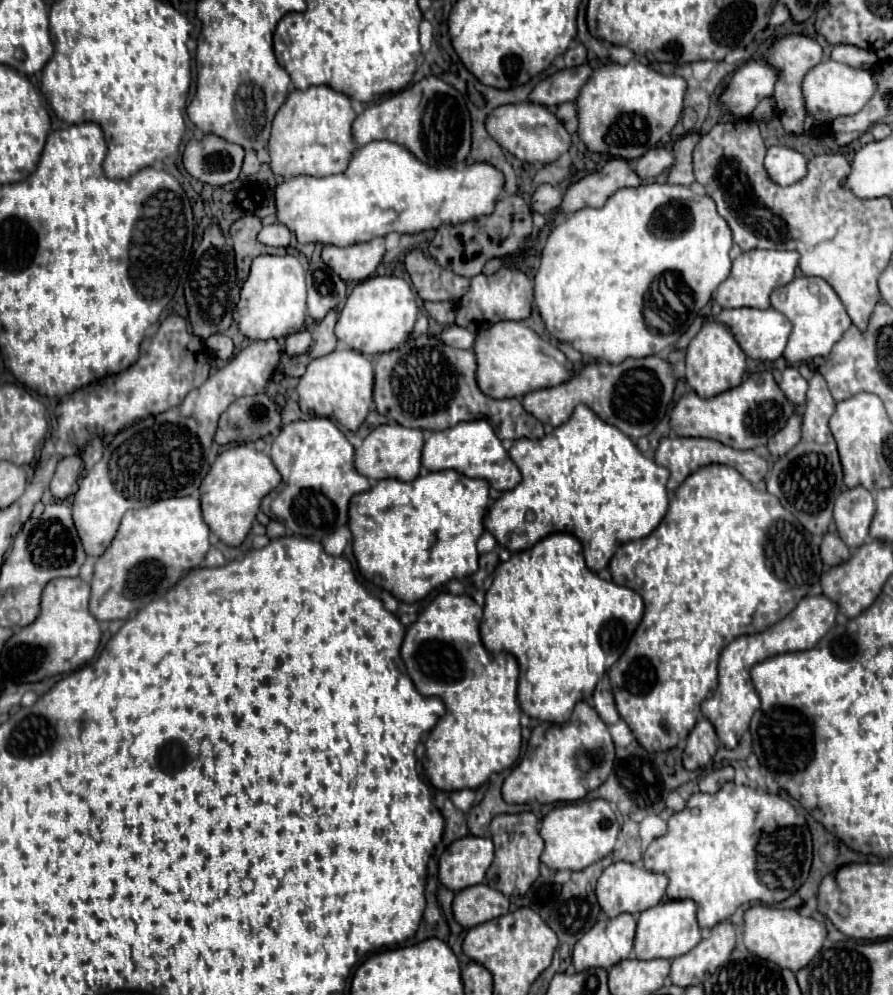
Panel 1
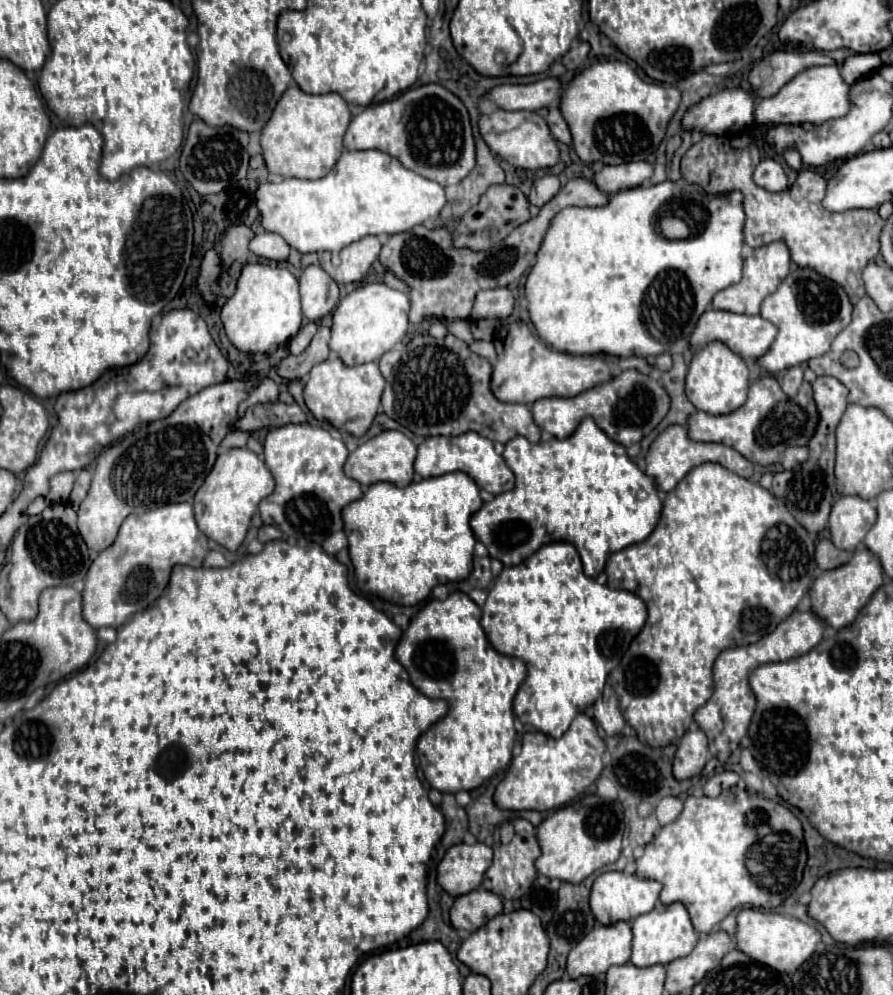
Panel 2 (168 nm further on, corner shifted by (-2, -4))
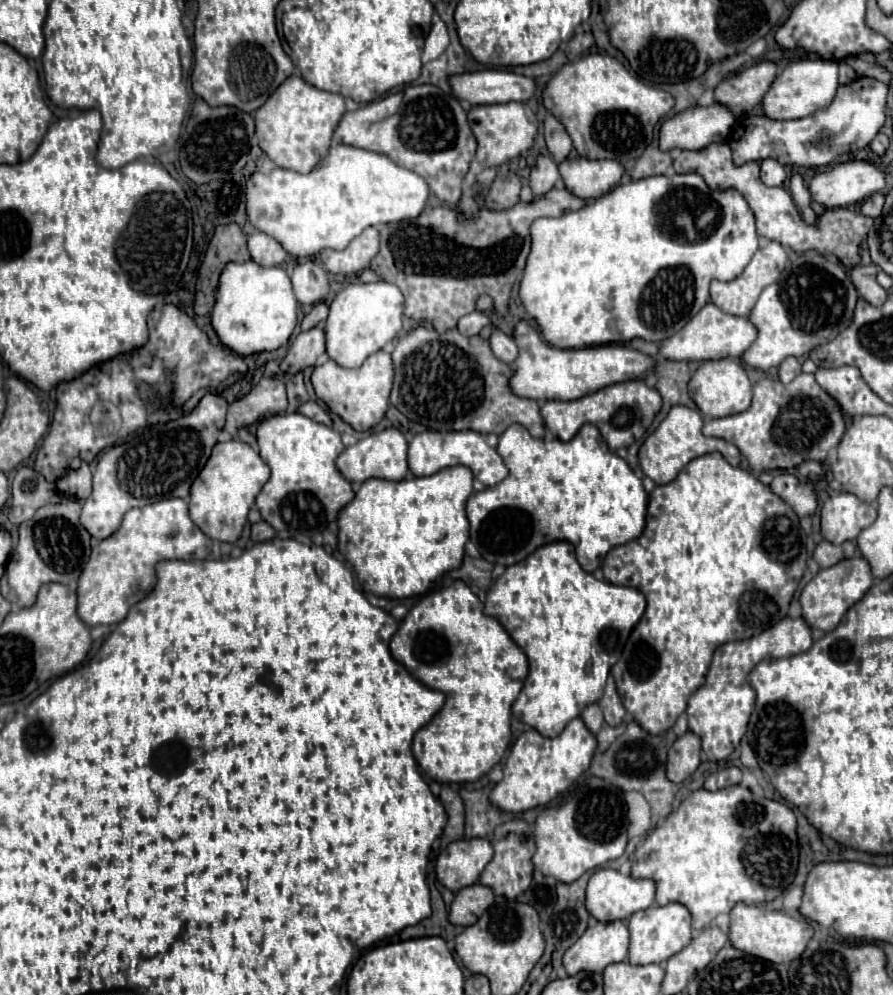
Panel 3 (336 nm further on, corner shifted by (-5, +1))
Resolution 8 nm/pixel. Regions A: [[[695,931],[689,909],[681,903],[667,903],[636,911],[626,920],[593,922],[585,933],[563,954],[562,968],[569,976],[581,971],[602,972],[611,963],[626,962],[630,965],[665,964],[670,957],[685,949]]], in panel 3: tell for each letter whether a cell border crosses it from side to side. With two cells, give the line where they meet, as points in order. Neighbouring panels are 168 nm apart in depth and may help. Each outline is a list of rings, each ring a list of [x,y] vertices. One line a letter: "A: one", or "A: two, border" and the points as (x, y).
A: two, border (626, 920), (625, 923), (629, 933), (627, 960)

